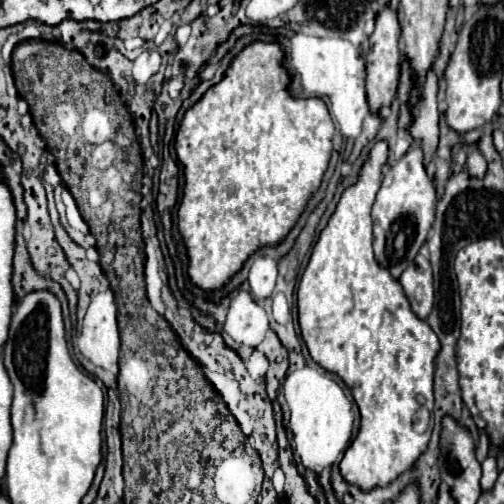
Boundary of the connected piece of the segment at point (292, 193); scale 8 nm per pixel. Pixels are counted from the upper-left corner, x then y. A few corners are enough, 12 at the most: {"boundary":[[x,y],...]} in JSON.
{"boundary":[[254,40],[184,112],[178,230],[220,290],[328,168],[318,98]]}

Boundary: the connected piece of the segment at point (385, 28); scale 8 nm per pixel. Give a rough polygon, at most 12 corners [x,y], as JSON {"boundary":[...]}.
{"boundary":[[398,14],[376,16],[366,54],[372,114],[396,96],[402,64]]}

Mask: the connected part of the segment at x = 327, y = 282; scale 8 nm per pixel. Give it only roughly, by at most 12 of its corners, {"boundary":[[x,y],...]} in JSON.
{"boundary":[[386,142],[296,292],[312,360],[352,390],[340,474],[364,492],[424,454],[438,336],[372,252]]}

